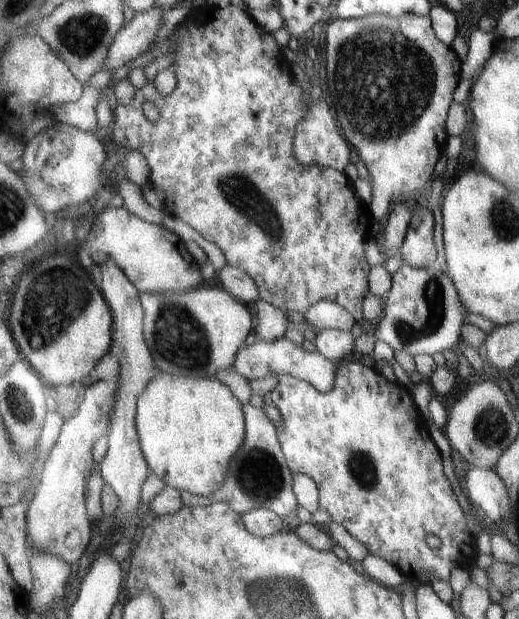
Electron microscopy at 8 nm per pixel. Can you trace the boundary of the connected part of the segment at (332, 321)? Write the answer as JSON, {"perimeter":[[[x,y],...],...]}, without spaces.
{"perimeter":[[[320,301],[305,312],[306,325],[326,329],[350,332],[356,319],[348,310],[334,301]]]}

